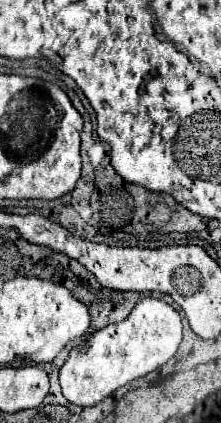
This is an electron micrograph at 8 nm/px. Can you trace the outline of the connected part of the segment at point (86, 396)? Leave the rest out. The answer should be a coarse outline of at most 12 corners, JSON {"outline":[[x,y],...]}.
{"outline":[[148,298],[148,336],[96,330],[60,368],[62,394],[96,406],[166,364],[180,314]]}

